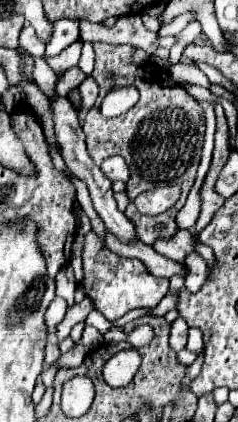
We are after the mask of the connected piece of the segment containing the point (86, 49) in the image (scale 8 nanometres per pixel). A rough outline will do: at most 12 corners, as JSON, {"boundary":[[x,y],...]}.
{"boundary":[[83,43],[79,67],[91,75],[95,53],[91,43]]}

